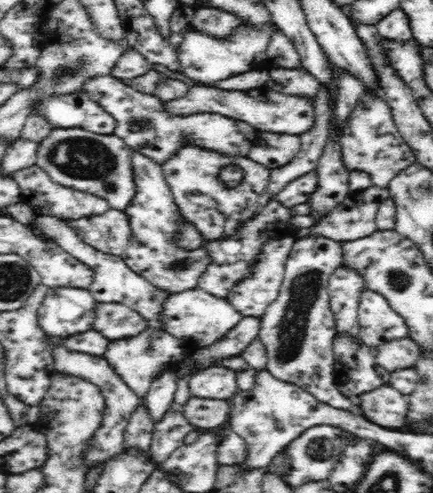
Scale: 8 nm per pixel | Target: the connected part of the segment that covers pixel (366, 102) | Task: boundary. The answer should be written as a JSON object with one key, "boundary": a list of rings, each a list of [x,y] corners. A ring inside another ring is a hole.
{"boundary":[[[365,91],[348,118],[346,128],[340,134],[340,152],[345,168],[349,171],[366,172],[372,177],[372,184],[386,188],[409,165],[417,163],[414,151],[408,147],[397,130],[390,106],[382,96]]]}

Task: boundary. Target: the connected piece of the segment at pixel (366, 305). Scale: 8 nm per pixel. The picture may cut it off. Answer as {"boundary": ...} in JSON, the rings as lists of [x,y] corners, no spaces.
{"boundary":[[[366,288],[359,302],[359,339],[371,348],[391,340],[408,338],[408,325],[382,294]]]}

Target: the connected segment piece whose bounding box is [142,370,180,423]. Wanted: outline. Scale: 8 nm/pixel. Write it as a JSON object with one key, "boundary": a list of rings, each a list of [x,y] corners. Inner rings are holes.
{"boundary":[[[164,370],[162,374],[156,376],[155,381],[151,382],[151,387],[142,398],[142,404],[148,407],[154,423],[164,416],[168,407],[172,404],[179,379],[173,372]]]}

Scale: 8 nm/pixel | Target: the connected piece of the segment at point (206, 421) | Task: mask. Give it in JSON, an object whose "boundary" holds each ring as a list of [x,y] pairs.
{"boundary":[[[190,397],[183,404],[183,415],[197,430],[206,432],[226,424],[230,409],[230,403],[226,400]]]}

